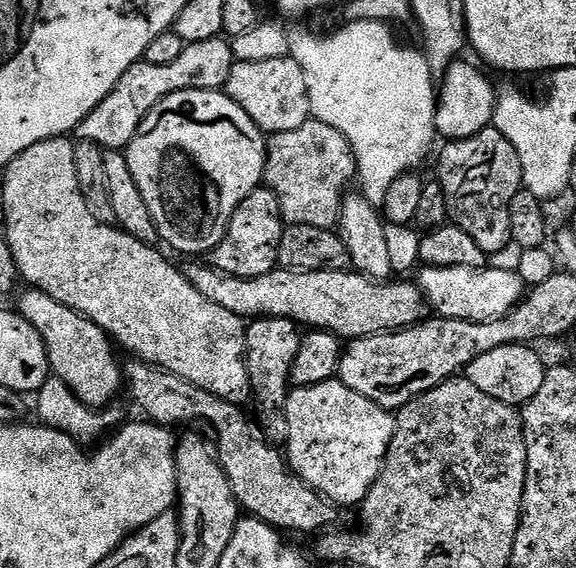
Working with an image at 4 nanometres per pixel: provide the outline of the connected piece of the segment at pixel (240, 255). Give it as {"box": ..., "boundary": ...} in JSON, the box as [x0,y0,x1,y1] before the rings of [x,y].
{"box":[212,187,282,277],"boundary":[[[258,187],[247,195],[247,199],[243,199],[243,203],[239,203],[224,239],[212,251],[212,268],[220,273],[230,273],[232,277],[267,275],[278,268],[277,252],[282,228],[279,199],[268,187]]]}

